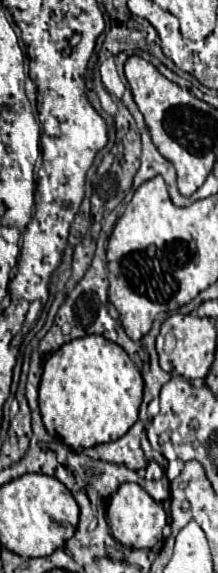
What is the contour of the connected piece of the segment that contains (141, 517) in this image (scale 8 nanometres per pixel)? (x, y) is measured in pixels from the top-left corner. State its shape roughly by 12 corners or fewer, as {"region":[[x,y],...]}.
{"region":[[138,484],[110,496],[112,536],[130,548],[162,542],[166,512]]}

